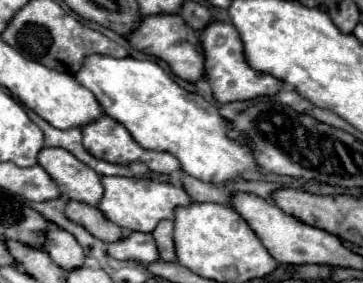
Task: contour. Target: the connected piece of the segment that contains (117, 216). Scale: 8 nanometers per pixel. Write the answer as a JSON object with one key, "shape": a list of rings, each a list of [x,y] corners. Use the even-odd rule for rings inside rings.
{"shape":[[[102,177],[104,197],[100,201],[100,211],[116,225],[128,231],[152,233],[156,225],[164,219],[174,221],[176,207],[188,207],[192,203],[190,195],[182,185],[172,185],[168,181],[152,181],[152,179],[132,179],[132,177]]]}

